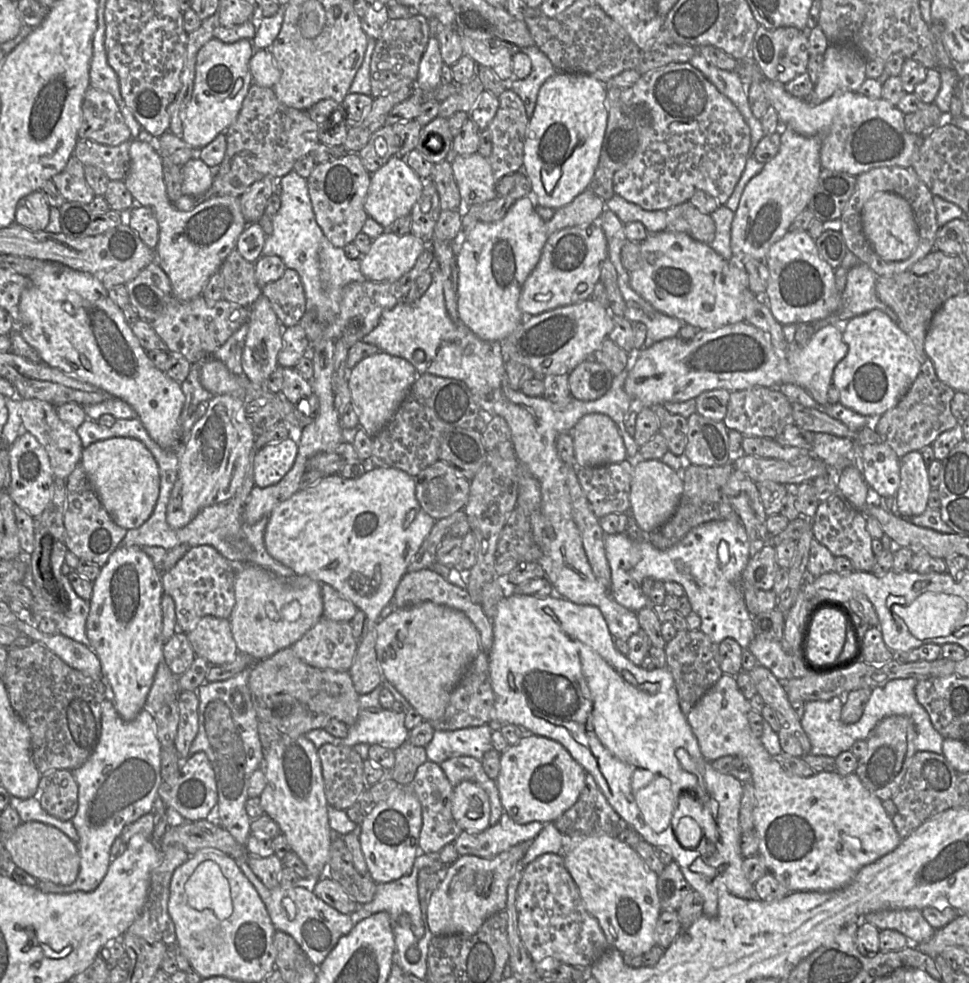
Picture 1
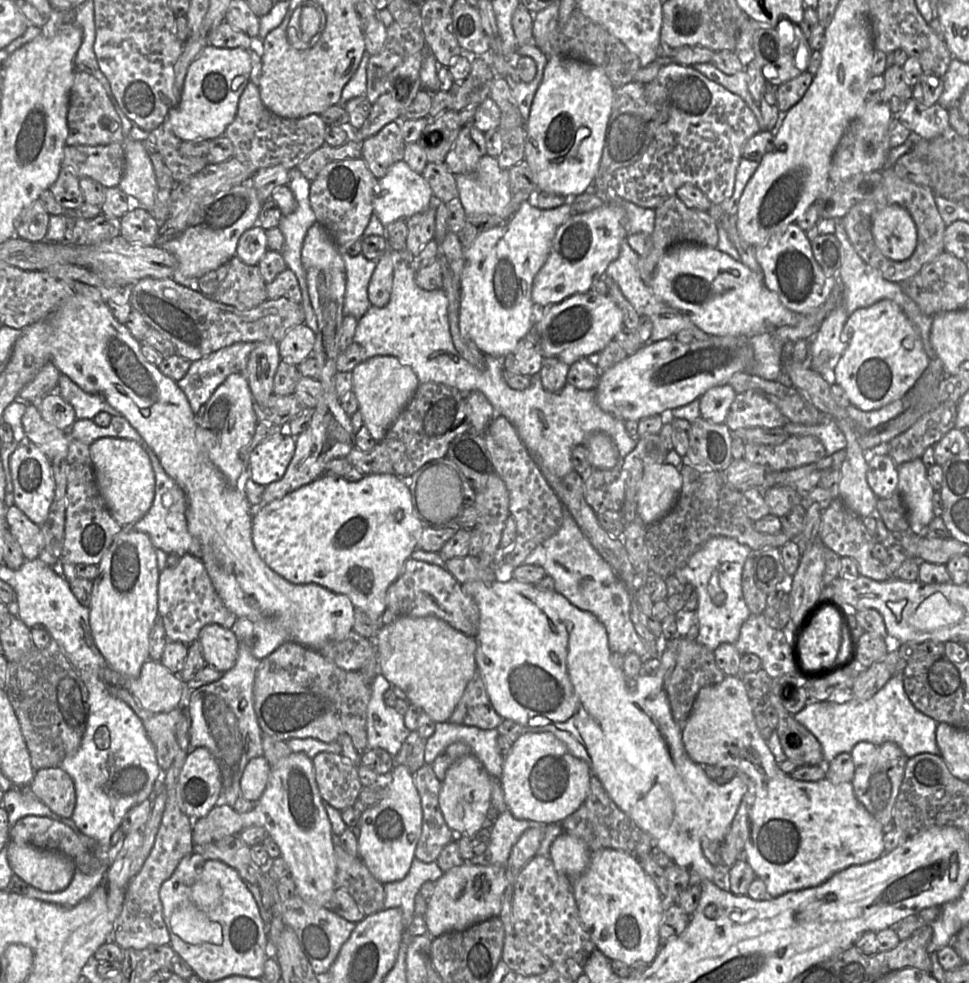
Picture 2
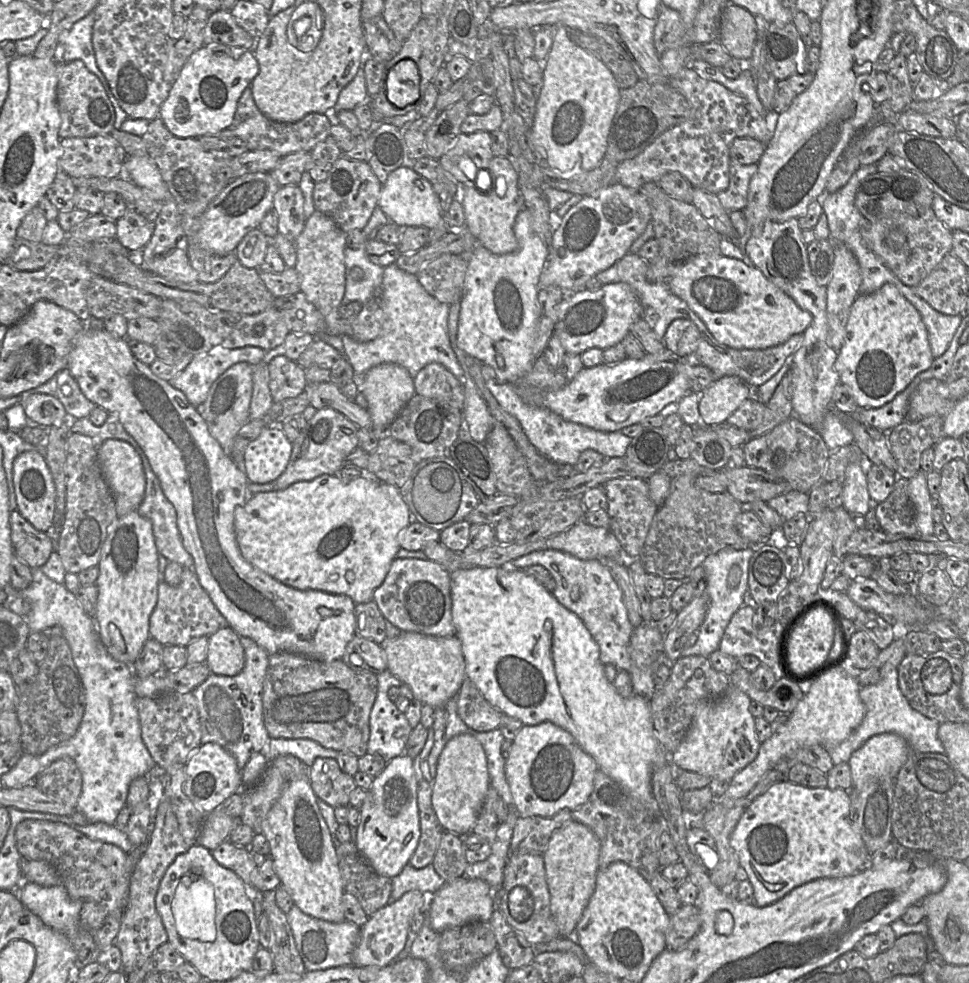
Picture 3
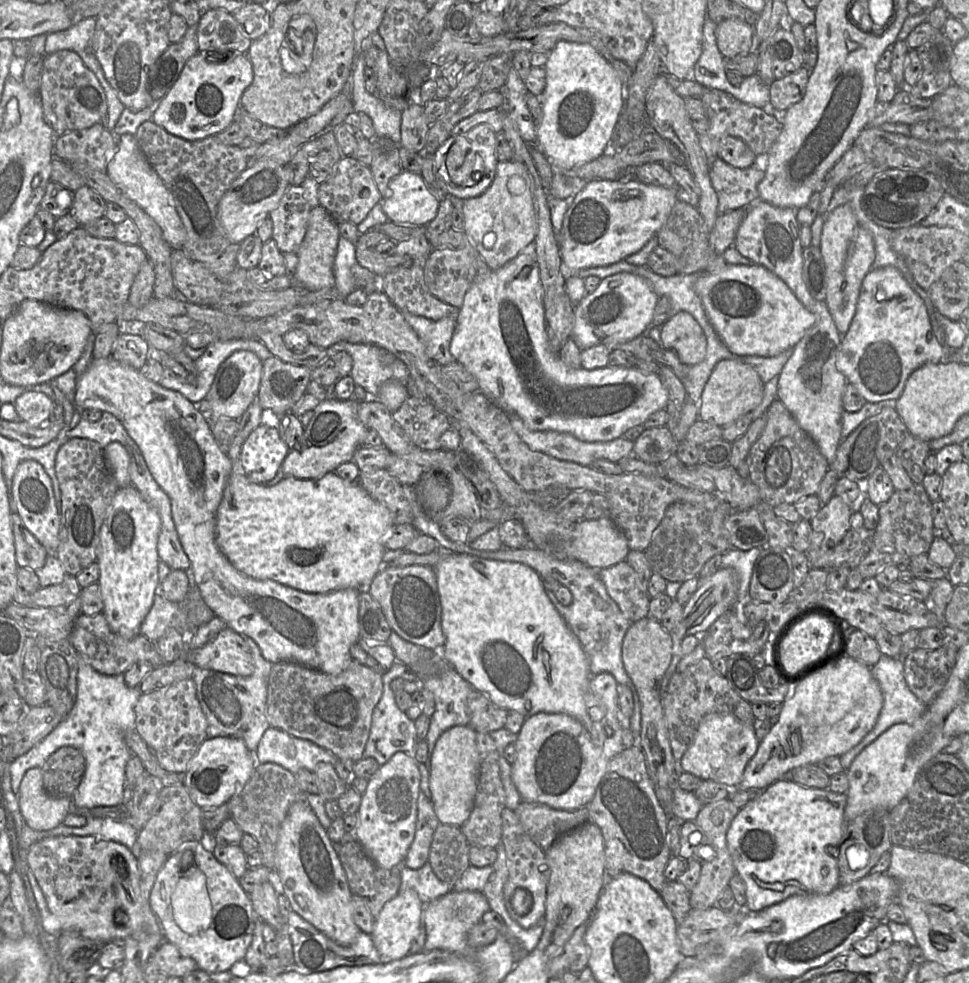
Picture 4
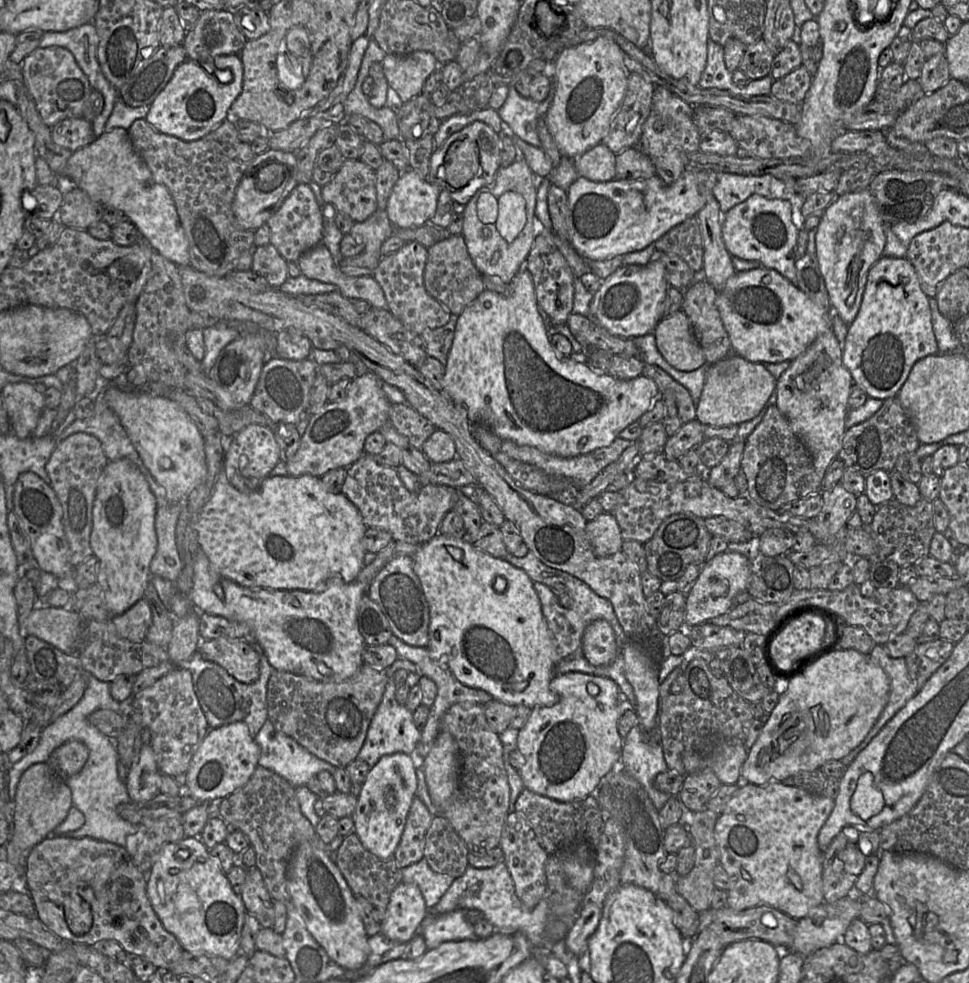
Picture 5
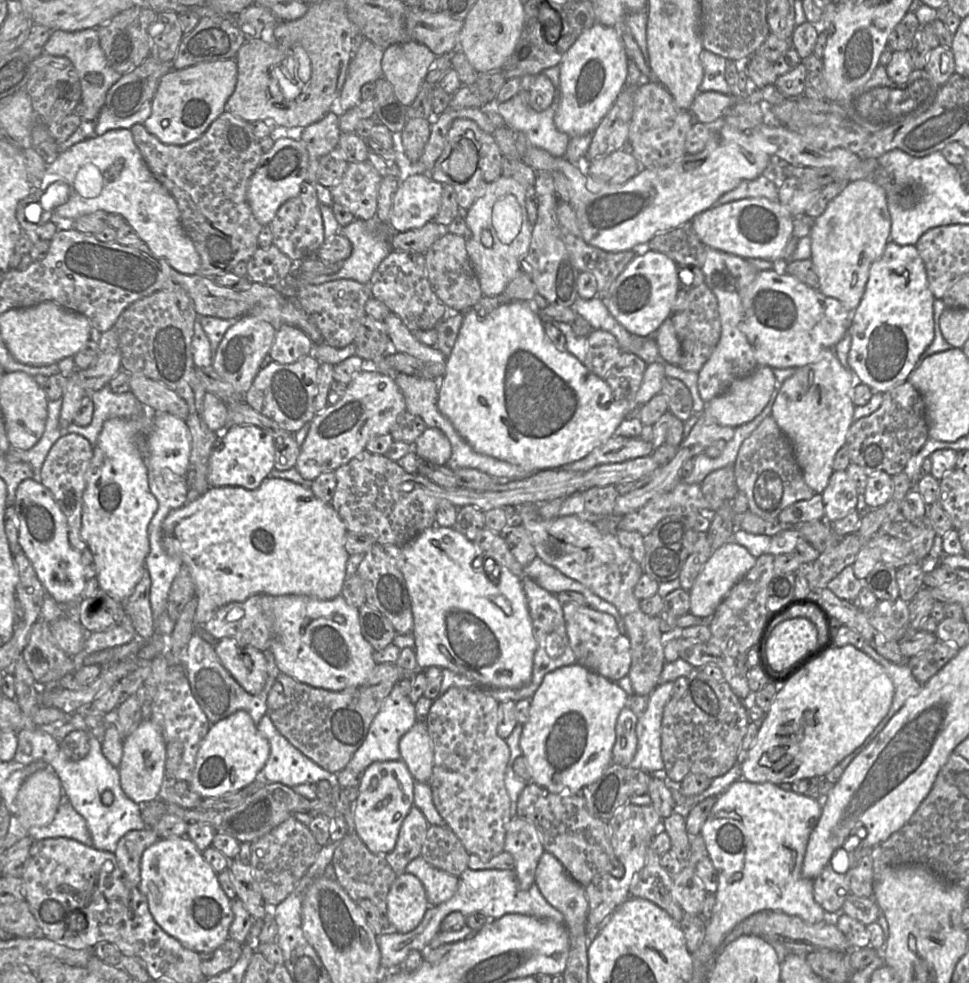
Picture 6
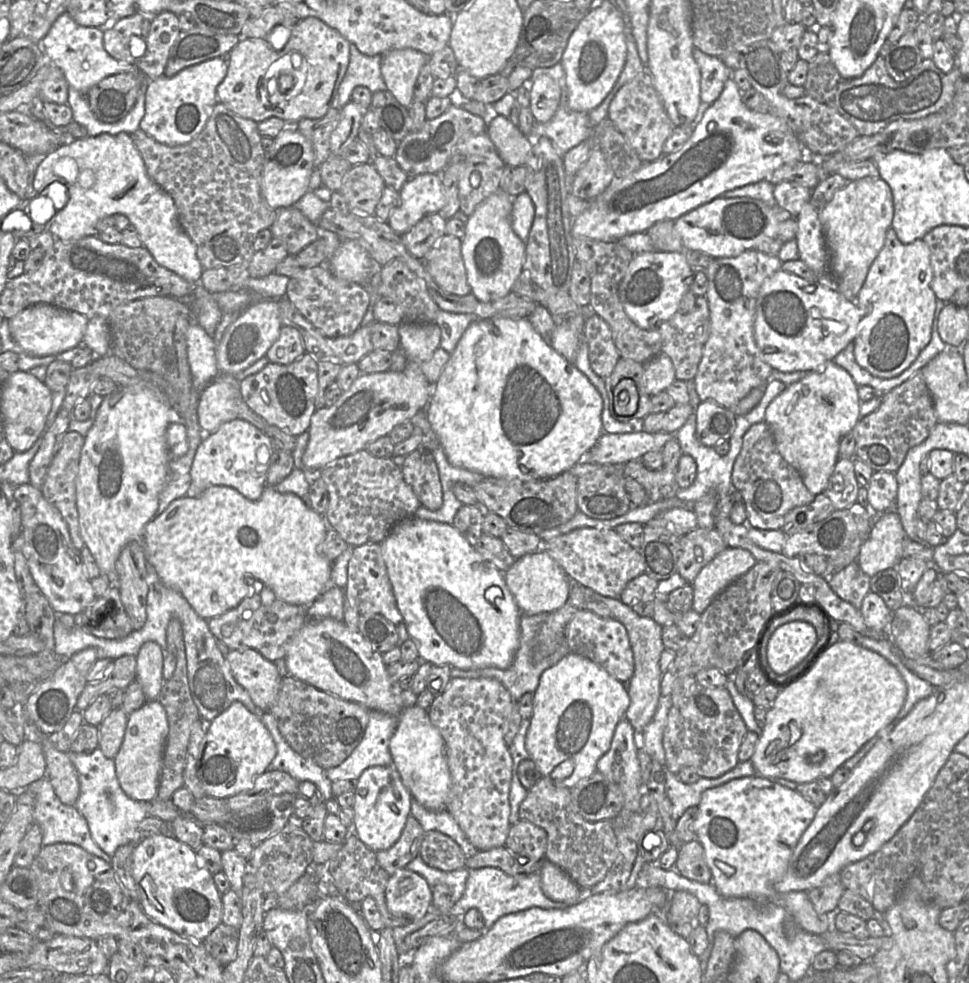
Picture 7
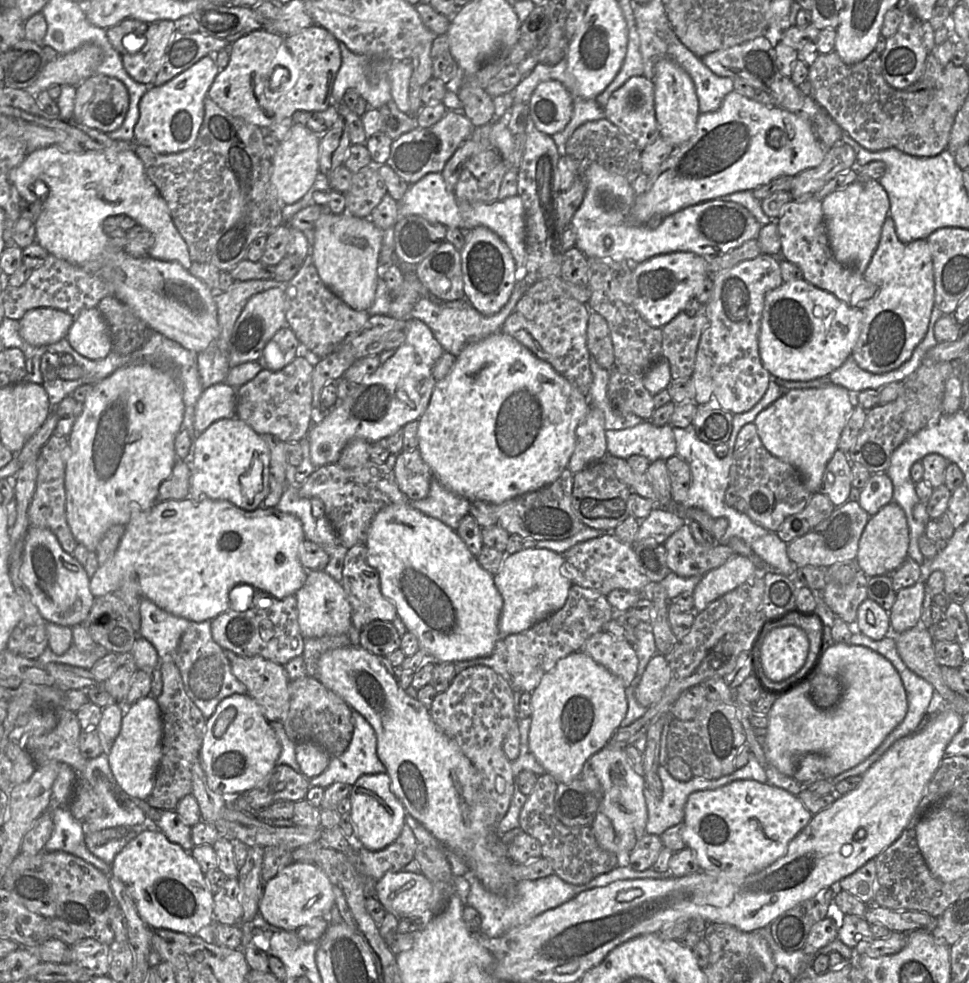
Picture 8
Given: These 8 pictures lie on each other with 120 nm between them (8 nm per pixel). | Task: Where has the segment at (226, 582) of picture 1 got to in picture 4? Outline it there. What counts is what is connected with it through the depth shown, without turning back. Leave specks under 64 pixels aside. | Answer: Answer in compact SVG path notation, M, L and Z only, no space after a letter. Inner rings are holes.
M195 581L195 587L188 590L182 602L167 600L163 590L156 594L140 626L140 634L155 643L168 628L175 628L189 645L195 631L214 617Z

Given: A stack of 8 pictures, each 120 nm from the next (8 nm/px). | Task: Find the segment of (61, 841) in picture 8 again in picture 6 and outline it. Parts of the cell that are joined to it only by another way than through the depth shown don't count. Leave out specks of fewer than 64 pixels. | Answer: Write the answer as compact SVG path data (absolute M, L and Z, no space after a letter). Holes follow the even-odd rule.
M63 795L53 821L46 826L32 827L28 835L34 840L66 837L86 846L93 847L86 820L73 808L70 800Z

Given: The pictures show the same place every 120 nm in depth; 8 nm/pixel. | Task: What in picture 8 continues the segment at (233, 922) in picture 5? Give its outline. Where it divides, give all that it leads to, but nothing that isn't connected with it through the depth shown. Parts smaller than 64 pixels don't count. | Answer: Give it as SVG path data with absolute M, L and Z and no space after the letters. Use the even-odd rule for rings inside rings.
M144 830L130 840L115 856L111 875L118 878L133 900L137 913L152 929L168 929L188 935L196 935L214 920L214 894L205 875L190 852L170 842L160 830Z

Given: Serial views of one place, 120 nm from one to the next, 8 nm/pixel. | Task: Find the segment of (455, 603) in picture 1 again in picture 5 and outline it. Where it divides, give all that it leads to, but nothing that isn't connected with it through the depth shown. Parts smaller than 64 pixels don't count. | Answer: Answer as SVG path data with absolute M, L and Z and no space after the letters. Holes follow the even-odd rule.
M408 555L394 557L376 575L366 593L384 613L394 636L409 645L427 647L429 607L420 580L413 569L413 557Z

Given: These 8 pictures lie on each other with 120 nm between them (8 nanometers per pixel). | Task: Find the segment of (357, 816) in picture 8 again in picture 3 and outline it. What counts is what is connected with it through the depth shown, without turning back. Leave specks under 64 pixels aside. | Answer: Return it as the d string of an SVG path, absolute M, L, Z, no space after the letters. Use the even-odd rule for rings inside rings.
M402 754L390 760L384 770L373 779L360 810L360 823L354 844L371 868L381 876L396 877L409 864L420 838L420 818L417 801L418 775L414 760Z

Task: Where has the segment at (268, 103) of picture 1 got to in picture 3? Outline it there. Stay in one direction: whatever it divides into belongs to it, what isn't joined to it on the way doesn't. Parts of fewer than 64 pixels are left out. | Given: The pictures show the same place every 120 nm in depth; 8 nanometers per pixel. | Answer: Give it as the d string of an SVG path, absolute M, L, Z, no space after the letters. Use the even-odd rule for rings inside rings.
M249 85L244 89L237 102L233 121L228 128L245 143L248 150L271 150L281 157L285 157L295 152L310 152L318 143L329 136L333 122L330 114L319 113L309 113L301 120L293 123L273 121L258 109Z

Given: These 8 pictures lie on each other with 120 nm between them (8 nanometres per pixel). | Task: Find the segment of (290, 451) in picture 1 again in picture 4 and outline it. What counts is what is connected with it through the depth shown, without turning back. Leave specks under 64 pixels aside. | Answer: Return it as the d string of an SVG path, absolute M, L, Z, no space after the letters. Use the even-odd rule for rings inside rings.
M261 423L245 440L240 464L250 482L263 484L275 477L289 451L278 429Z

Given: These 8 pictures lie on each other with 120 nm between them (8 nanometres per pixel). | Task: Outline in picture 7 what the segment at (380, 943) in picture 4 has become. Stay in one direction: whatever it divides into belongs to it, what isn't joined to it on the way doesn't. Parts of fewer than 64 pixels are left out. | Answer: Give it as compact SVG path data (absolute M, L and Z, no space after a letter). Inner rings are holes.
M403 868L390 875L385 899L392 914L414 922L432 908L432 888L423 876Z

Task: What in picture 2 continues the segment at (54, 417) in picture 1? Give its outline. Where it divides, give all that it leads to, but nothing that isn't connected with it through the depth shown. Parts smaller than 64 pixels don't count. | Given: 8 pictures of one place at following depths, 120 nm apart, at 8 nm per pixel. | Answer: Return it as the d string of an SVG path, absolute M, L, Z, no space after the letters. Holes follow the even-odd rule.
M37 403L26 405L22 426L26 440L34 443L50 461L66 459L71 437L67 431L46 422L37 408Z

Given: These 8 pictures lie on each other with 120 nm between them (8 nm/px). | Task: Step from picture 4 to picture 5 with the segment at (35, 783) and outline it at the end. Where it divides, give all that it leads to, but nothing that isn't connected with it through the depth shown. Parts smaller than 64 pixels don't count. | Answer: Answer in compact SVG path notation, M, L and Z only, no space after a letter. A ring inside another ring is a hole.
M46 762L33 764L26 769L17 786L13 830L5 843L6 860L16 868L25 863L26 850L40 843L61 824L72 805L72 795L68 785Z

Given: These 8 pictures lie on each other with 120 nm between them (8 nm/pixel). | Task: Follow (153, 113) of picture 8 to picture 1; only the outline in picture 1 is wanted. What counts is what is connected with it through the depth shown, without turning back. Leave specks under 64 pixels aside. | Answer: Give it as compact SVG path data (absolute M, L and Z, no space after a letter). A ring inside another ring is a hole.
M213 37L198 51L193 91L185 108L181 134L181 139L195 150L205 147L218 134L225 133L236 119L244 97L252 85L249 70L252 55L251 40L247 39L223 43Z

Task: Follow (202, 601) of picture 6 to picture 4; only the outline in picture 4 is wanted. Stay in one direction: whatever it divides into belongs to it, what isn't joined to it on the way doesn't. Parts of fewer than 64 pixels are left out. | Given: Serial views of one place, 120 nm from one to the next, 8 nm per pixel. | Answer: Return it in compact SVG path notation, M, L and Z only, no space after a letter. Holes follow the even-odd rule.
M254 400L242 417L237 420L237 432L229 446L227 456L232 462L232 471L228 477L226 486L224 488L222 500L217 510L216 515L216 543L228 559L228 561L242 574L258 579L258 580L273 580L288 587L307 592L307 593L327 593L328 591L337 591L347 588L353 588L363 592L364 588L370 587L370 584L376 574L380 571L382 558L386 551L385 539L386 536L394 526L393 515L390 510L381 503L374 500L357 482L349 482L338 477L334 472L326 473L316 479L297 479L294 477L284 477L276 485L266 486L263 484L255 484L250 482L244 474L240 464L241 448L250 435L250 433L261 424L261 415L263 408L257 400Z

